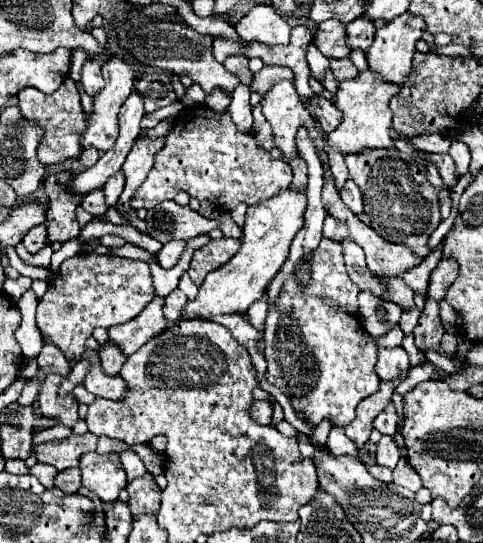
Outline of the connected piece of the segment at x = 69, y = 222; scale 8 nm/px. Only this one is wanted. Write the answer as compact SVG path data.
M69 173L61 175L49 175L43 181L45 193L49 197L49 209L47 209L47 243L55 241L71 241L79 237L79 223L75 217L75 209L81 203L81 199L73 199L73 195L65 195L61 187L65 187L65 179L69 179Z

